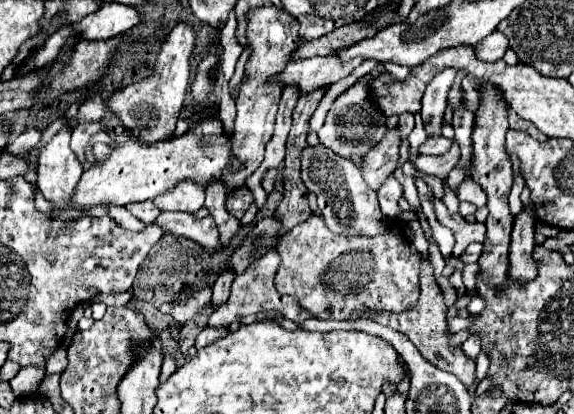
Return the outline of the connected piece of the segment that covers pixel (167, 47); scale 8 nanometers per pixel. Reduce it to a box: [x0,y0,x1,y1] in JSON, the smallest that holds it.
[107,22,195,144]

